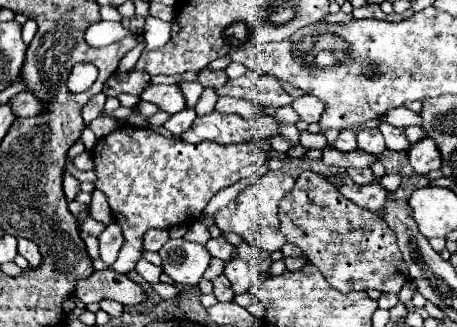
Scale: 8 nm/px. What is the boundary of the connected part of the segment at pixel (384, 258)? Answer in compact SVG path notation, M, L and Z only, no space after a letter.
M303 171L295 179L295 187L279 203L279 221L287 241L297 245L309 259L309 263L313 263L323 273L327 283L343 293L365 291L365 289L399 293L401 287L409 281L405 261L395 241L395 233L391 233L387 223L375 217L375 213L361 209L353 201L347 201L347 197L343 197L339 189L335 189L335 185L331 185L331 181L327 181L327 177L323 175L317 175L313 171Z

